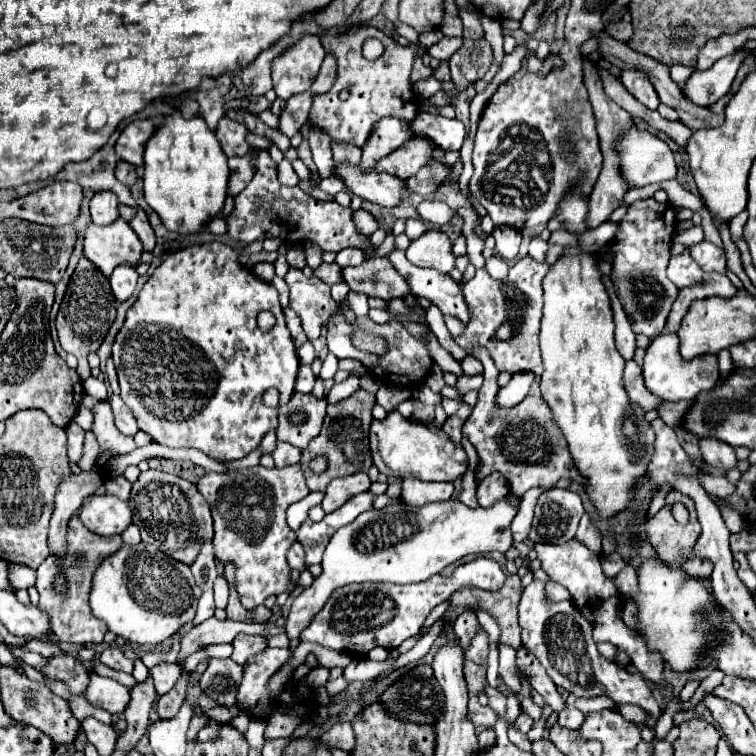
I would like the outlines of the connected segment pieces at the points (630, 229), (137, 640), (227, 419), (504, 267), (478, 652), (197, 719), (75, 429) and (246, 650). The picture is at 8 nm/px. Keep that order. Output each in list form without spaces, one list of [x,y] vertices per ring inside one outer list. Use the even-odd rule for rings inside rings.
[[[653,198],[639,200],[631,204],[629,214],[621,220],[617,236],[609,242],[613,252],[613,282],[619,292],[619,300],[633,324],[635,334],[659,336],[665,328],[673,300],[677,298],[677,288],[667,280],[665,268],[669,262],[671,238],[675,232],[675,210],[669,204],[659,204]],[[655,288],[661,288],[661,300],[653,304],[643,304],[643,296],[657,296]]]
[[[139,542],[135,546],[123,544],[111,558],[99,564],[89,606],[111,632],[125,638],[129,644],[153,646],[171,638],[179,626],[195,618],[199,596],[201,590],[189,566],[155,550],[155,546],[147,546],[147,542]]]
[[[221,242],[195,244],[195,246],[189,246],[189,248],[177,250],[177,252],[169,254],[155,268],[155,272],[149,276],[149,280],[141,288],[135,304],[129,308],[125,324],[115,338],[113,362],[115,362],[115,368],[117,368],[117,376],[119,376],[121,398],[127,404],[127,408],[133,412],[141,430],[145,430],[159,444],[167,444],[171,448],[197,448],[197,450],[205,452],[207,456],[211,456],[215,460],[239,460],[239,458],[247,456],[251,450],[255,450],[259,446],[265,432],[277,428],[277,410],[263,404],[263,394],[269,388],[277,388],[279,390],[279,406],[287,404],[291,394],[293,394],[295,376],[297,376],[297,370],[299,370],[297,350],[295,350],[291,334],[285,326],[285,318],[283,318],[283,310],[279,306],[279,296],[277,296],[275,286],[257,278],[247,266],[243,266],[239,262],[239,252],[235,252],[231,246],[221,244]],[[263,310],[271,310],[277,318],[273,330],[267,332],[267,334],[257,328],[257,314],[263,312]]]
[[[493,254],[493,256],[485,258],[485,270],[487,270],[493,278],[503,278],[503,276],[507,276],[509,264],[507,264],[503,258],[499,258],[497,254]]]
[[[479,626],[477,634],[469,642],[469,648],[465,650],[465,658],[475,664],[483,664],[487,660],[487,638],[489,634],[483,630],[483,626]]]
[[[198,712],[201,714],[195,714],[191,721],[190,721],[190,726],[187,731],[187,741],[191,741],[194,739],[194,737],[197,736],[198,731],[207,724],[208,716],[204,714],[203,712]]]
[[[71,422],[67,428],[67,442],[69,442],[69,460],[73,464],[79,464],[81,456],[83,456],[83,438],[85,438],[85,430],[81,426],[77,426],[75,422]]]
[[[239,634],[235,640],[233,640],[233,654],[231,658],[237,662],[237,664],[245,664],[251,656],[263,652],[267,648],[267,638],[263,636],[245,636],[245,634]]]

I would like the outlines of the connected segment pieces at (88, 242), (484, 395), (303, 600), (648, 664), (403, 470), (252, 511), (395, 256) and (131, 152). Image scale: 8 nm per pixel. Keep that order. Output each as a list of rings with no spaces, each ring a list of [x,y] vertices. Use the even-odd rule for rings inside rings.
[[[117,218],[111,226],[95,226],[89,222],[83,232],[83,252],[105,276],[111,276],[113,268],[123,262],[135,266],[143,246],[129,222]]]
[[[471,346],[471,356],[475,356],[483,364],[485,374],[485,382],[479,390],[473,414],[463,424],[463,434],[479,454],[475,480],[481,482],[487,474],[501,472],[509,482],[511,494],[517,498],[523,498],[523,494],[531,488],[551,488],[559,480],[587,484],[579,470],[575,470],[575,462],[571,462],[571,452],[567,450],[563,434],[559,434],[559,426],[551,422],[551,408],[547,406],[547,402],[543,402],[541,396],[527,396],[517,406],[511,406],[511,410],[495,414],[495,410],[499,410],[499,406],[495,406],[495,394],[499,392],[499,372],[491,362],[491,354],[487,354],[487,348]]]
[[[501,498],[491,508],[467,508],[459,500],[447,500],[419,508],[405,508],[403,504],[395,504],[387,506],[387,510],[367,510],[367,514],[359,514],[355,522],[333,534],[323,554],[323,572],[309,588],[303,588],[301,594],[295,596],[285,622],[291,649],[294,650],[300,644],[301,630],[325,606],[333,590],[353,582],[421,582],[433,574],[439,574],[445,566],[467,554],[485,554],[493,550],[505,552],[513,544],[509,524],[515,514],[517,508],[511,506],[507,498]],[[409,512],[413,512],[413,520],[407,516]]]
[[[573,538],[571,542],[565,542],[561,546],[557,544],[535,544],[535,552],[537,558],[541,562],[541,568],[547,572],[549,580],[563,584],[571,596],[573,596],[573,604],[577,606],[577,610],[583,614],[583,618],[587,618],[587,622],[593,626],[593,640],[595,642],[611,642],[615,644],[619,650],[623,650],[625,654],[629,654],[631,664],[651,682],[659,684],[665,690],[667,700],[667,708],[663,710],[661,718],[655,724],[655,736],[659,741],[664,740],[673,725],[673,717],[677,712],[683,710],[683,706],[687,704],[685,700],[681,700],[675,694],[675,688],[663,680],[663,658],[659,658],[659,654],[655,654],[653,650],[647,650],[647,644],[643,642],[643,634],[637,634],[637,630],[631,630],[625,626],[625,622],[619,616],[619,604],[621,604],[621,594],[615,586],[615,578],[605,576],[603,566],[601,566],[601,556],[595,554],[593,550],[589,550],[583,542],[579,542],[577,538]]]
[[[389,412],[385,420],[373,420],[369,432],[369,448],[373,464],[383,474],[395,474],[401,478],[419,478],[423,482],[453,482],[467,470],[467,454],[463,446],[453,444],[443,430],[429,428],[425,424],[413,424],[399,412]]]
[[[301,464],[285,466],[285,468],[281,468],[281,470],[279,470],[279,468],[263,468],[263,466],[255,466],[255,468],[249,468],[249,470],[243,470],[243,472],[221,472],[221,474],[217,474],[217,472],[207,472],[207,474],[197,482],[197,490],[207,498],[209,506],[211,506],[211,514],[213,514],[213,522],[215,522],[215,536],[213,536],[215,556],[217,556],[221,562],[233,562],[235,568],[237,568],[237,572],[235,572],[235,586],[237,586],[237,594],[239,594],[239,598],[241,598],[241,604],[243,604],[247,610],[251,610],[251,608],[263,604],[267,596],[285,592],[285,590],[289,588],[289,564],[287,564],[287,552],[289,552],[289,548],[297,542],[295,532],[293,532],[293,530],[287,526],[287,522],[285,522],[285,510],[287,510],[289,504],[293,504],[293,502],[297,502],[297,500],[301,500],[301,498],[305,498],[305,496],[309,494],[309,488],[307,488],[307,484],[305,484],[305,474],[303,474]]]
[[[397,248],[387,256],[387,260],[395,266],[395,270],[399,270],[399,274],[403,274],[403,278],[407,278],[407,284],[417,298],[431,300],[443,314],[453,314],[467,324],[469,310],[463,302],[459,284],[451,276],[439,274],[431,268],[411,266],[411,262],[405,258],[405,252]]]
[[[151,120],[129,122],[123,128],[123,132],[115,144],[115,154],[121,160],[133,164],[135,168],[141,168],[143,166],[143,146],[151,138],[153,130],[155,130],[155,124]]]

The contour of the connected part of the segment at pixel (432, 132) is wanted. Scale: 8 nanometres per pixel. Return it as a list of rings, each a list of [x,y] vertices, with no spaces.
[[[419,112],[415,122],[409,124],[413,134],[429,136],[441,150],[459,150],[465,138],[465,126],[459,118],[443,118],[429,112]]]

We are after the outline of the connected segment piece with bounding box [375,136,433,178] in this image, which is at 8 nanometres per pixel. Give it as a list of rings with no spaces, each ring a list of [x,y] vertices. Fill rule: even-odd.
[[[411,136],[403,146],[387,154],[377,162],[379,172],[395,174],[397,178],[409,178],[417,174],[431,158],[431,140],[429,138],[419,138]]]

